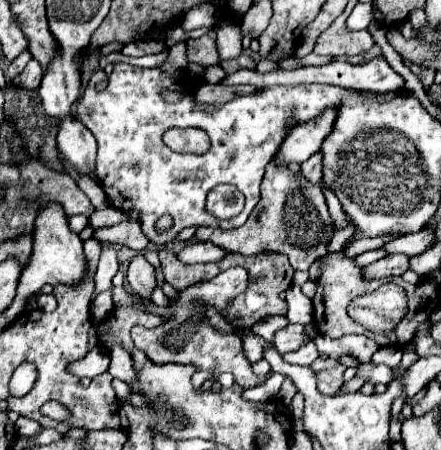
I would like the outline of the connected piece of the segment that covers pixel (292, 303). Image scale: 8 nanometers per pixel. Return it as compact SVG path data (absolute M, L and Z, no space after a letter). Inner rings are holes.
M291 285L285 292L288 304L287 319L290 323L306 325L314 320L314 308L311 299L308 299L299 286Z

